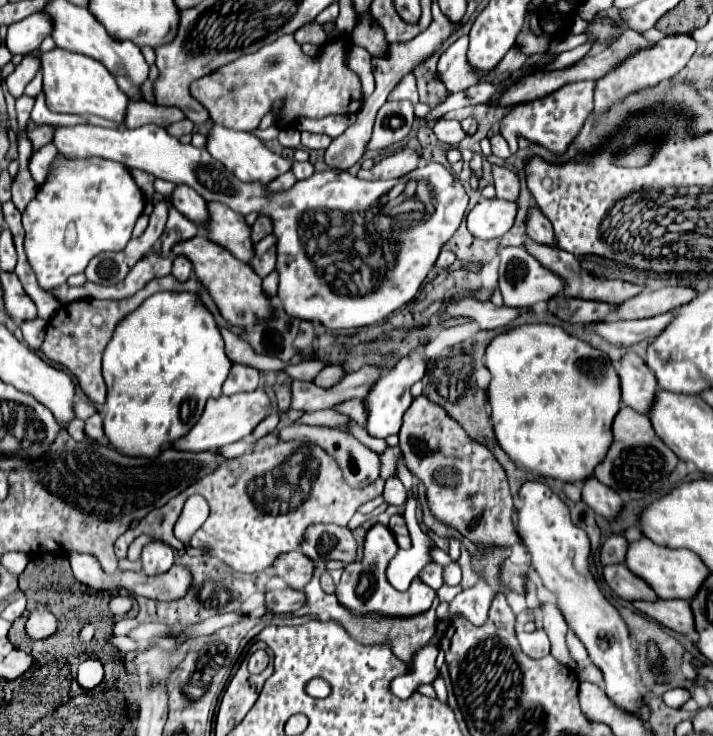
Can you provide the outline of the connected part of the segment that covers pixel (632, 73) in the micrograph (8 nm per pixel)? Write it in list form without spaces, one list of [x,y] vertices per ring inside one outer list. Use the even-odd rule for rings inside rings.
[[[689,32],[669,34],[663,40],[659,40],[655,46],[651,46],[649,50],[637,50],[637,54],[631,54],[629,60],[619,62],[609,74],[605,74],[605,78],[597,80],[595,114],[601,114],[607,106],[611,106],[611,102],[623,98],[625,94],[633,92],[633,90],[639,90],[643,86],[653,86],[665,78],[671,78],[689,62],[689,58],[695,54],[695,50],[697,50],[697,42]]]

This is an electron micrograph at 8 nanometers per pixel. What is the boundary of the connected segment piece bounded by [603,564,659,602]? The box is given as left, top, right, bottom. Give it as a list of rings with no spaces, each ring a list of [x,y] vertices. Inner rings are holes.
[[[625,564],[605,566],[603,578],[611,586],[611,590],[625,600],[659,600],[657,594],[653,594],[653,588],[643,578],[633,576],[633,572],[629,572]]]

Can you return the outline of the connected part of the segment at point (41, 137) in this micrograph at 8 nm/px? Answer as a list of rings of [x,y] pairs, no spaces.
[[[43,126],[43,128],[31,130],[31,132],[29,132],[29,138],[31,138],[31,142],[33,142],[33,150],[49,144],[51,138],[53,138],[53,130],[55,130],[53,126]]]

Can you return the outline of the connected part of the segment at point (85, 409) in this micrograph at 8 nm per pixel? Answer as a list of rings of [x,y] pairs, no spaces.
[[[75,402],[75,408],[73,410],[75,410],[75,416],[81,418],[81,420],[87,420],[93,414],[97,414],[97,408],[91,402]]]

